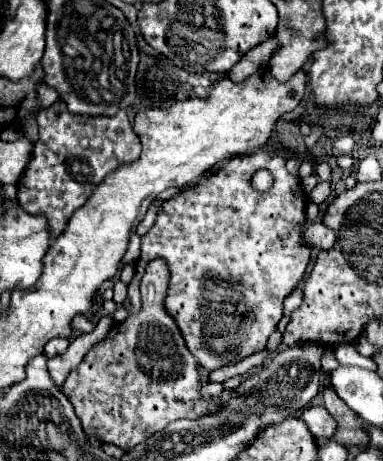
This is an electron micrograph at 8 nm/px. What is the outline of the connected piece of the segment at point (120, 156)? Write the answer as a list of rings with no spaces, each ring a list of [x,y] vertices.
[[[60,100],[44,110],[38,118],[38,140],[34,142],[32,158],[18,180],[18,202],[30,214],[46,214],[50,236],[56,238],[64,230],[72,212],[86,204],[90,192],[116,166],[138,160],[140,140],[132,130],[126,112],[116,116],[82,116],[72,114]]]

